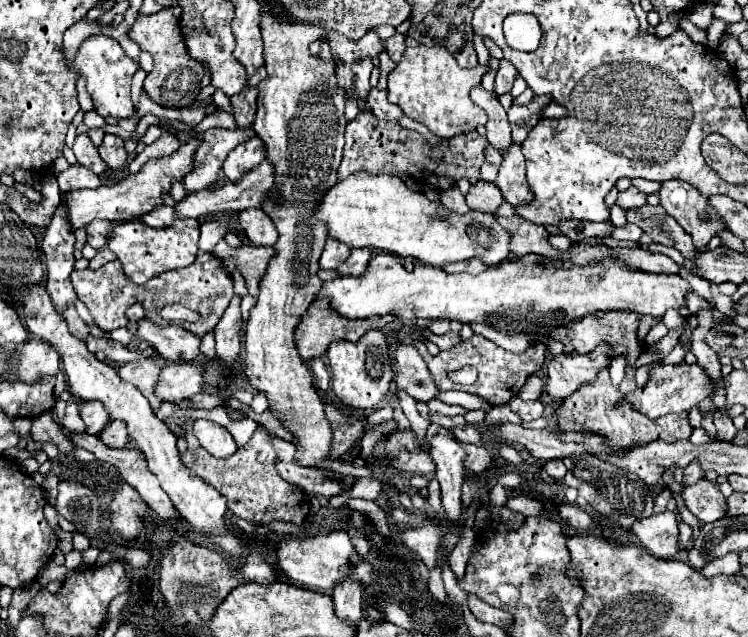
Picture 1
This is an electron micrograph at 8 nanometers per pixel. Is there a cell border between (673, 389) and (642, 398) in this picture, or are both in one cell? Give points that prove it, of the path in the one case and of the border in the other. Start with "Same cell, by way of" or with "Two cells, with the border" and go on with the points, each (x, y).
Same cell, by way of (658, 393)

